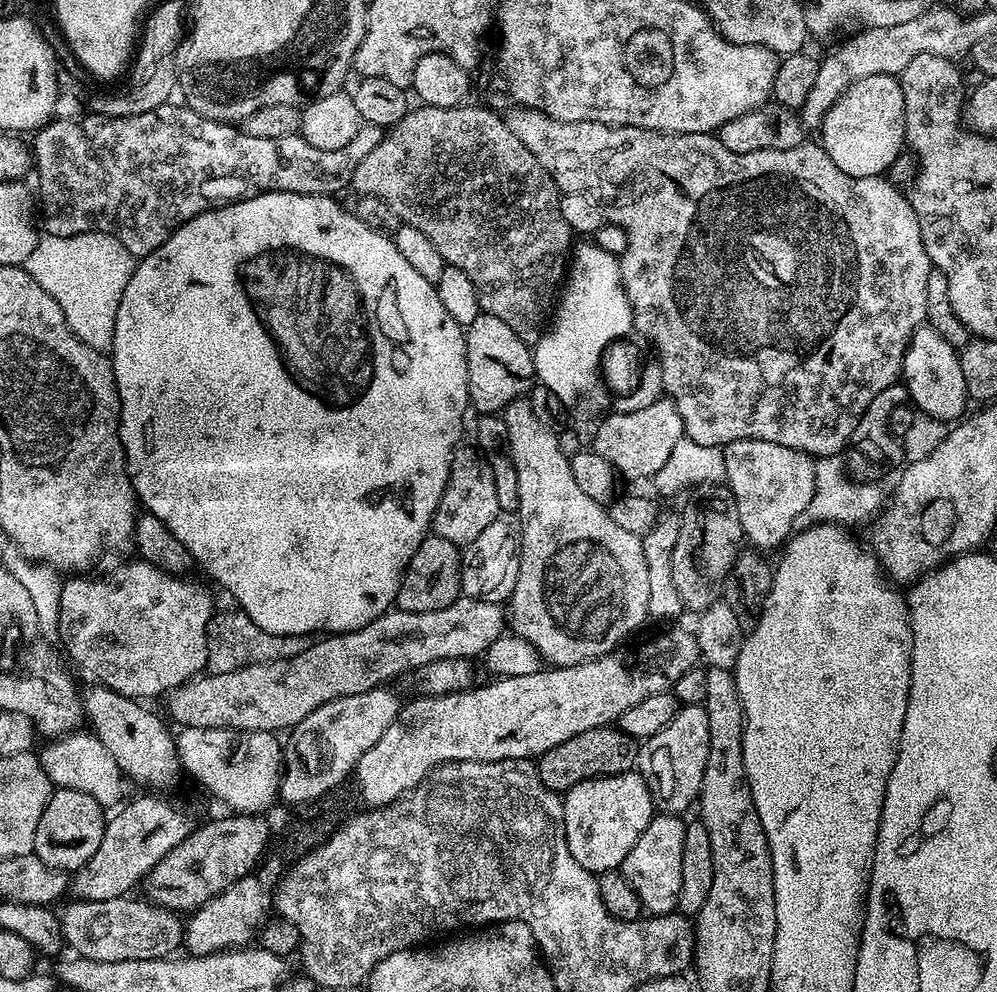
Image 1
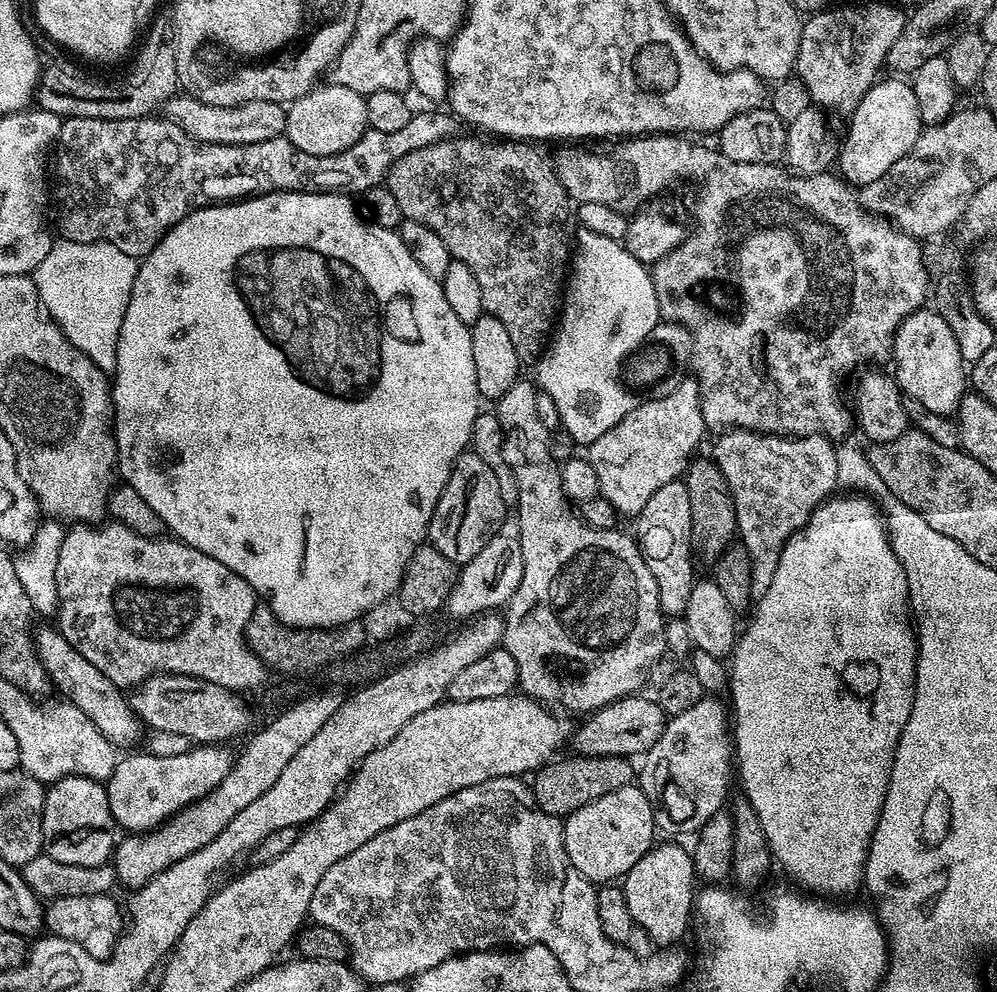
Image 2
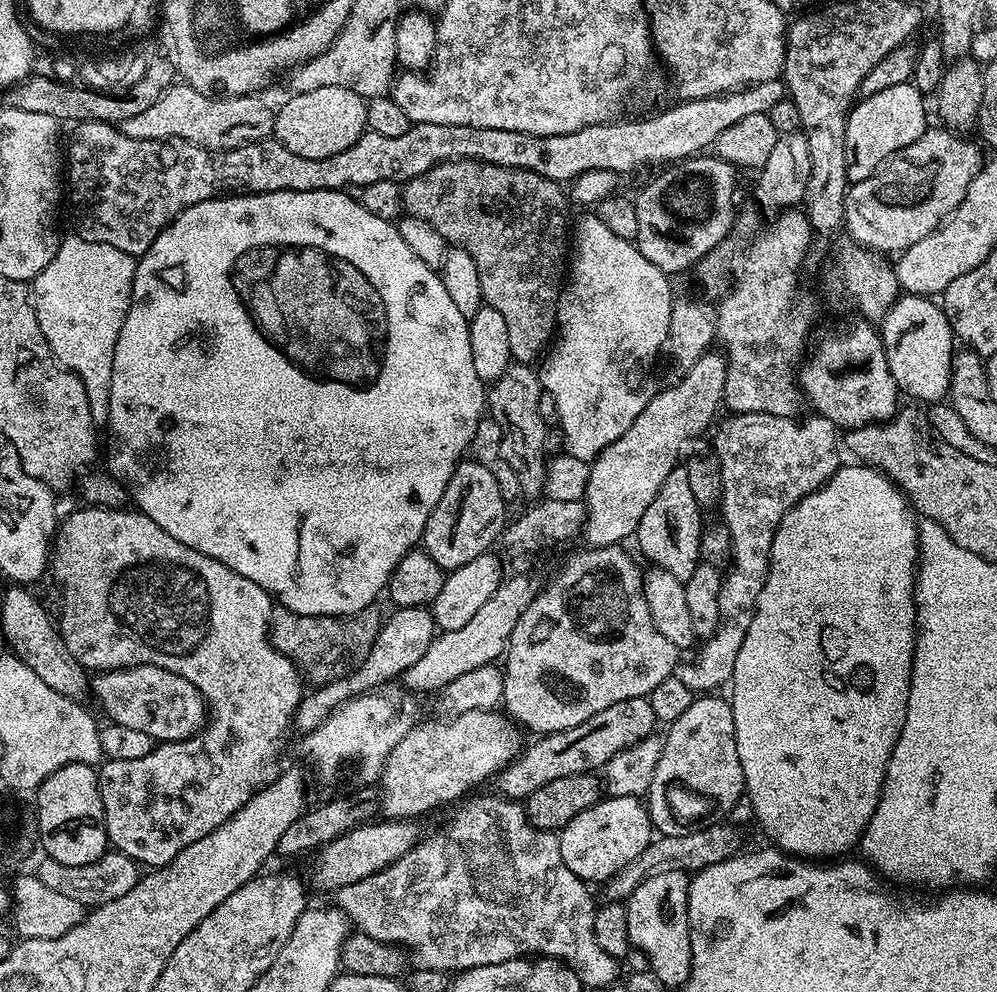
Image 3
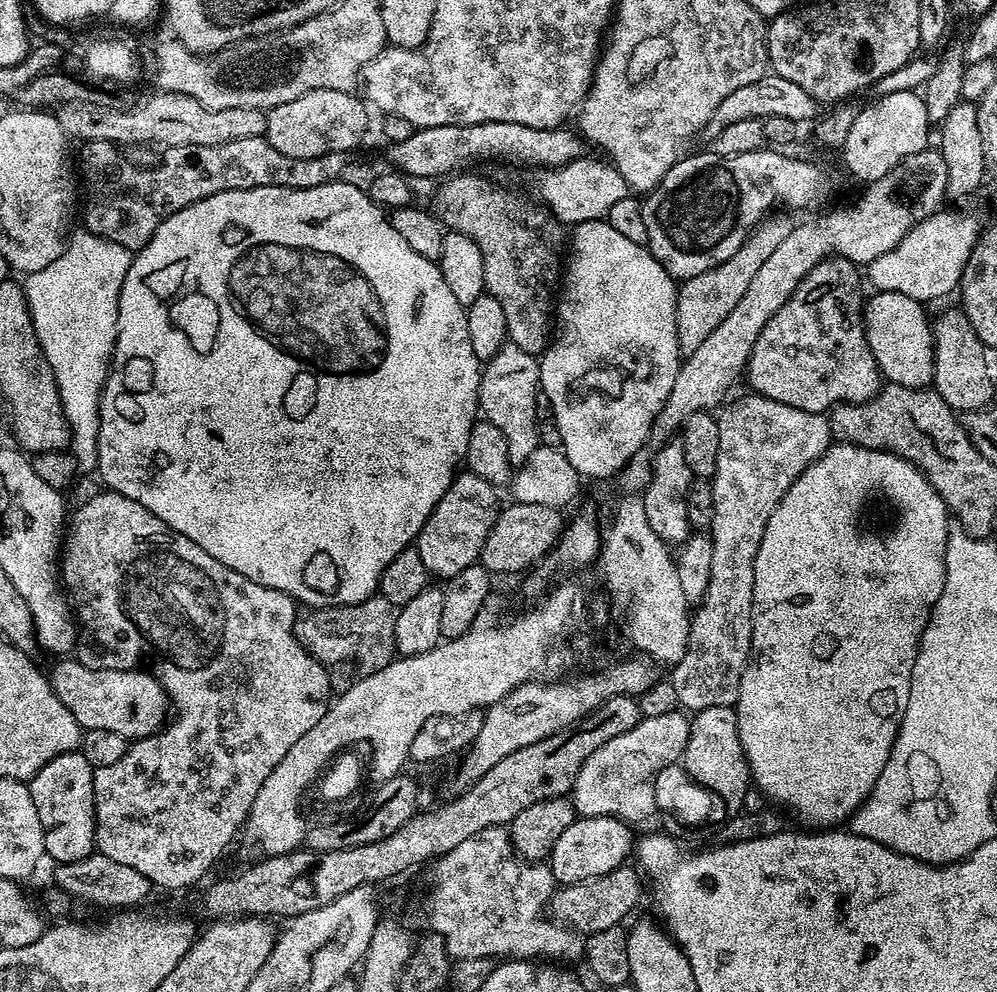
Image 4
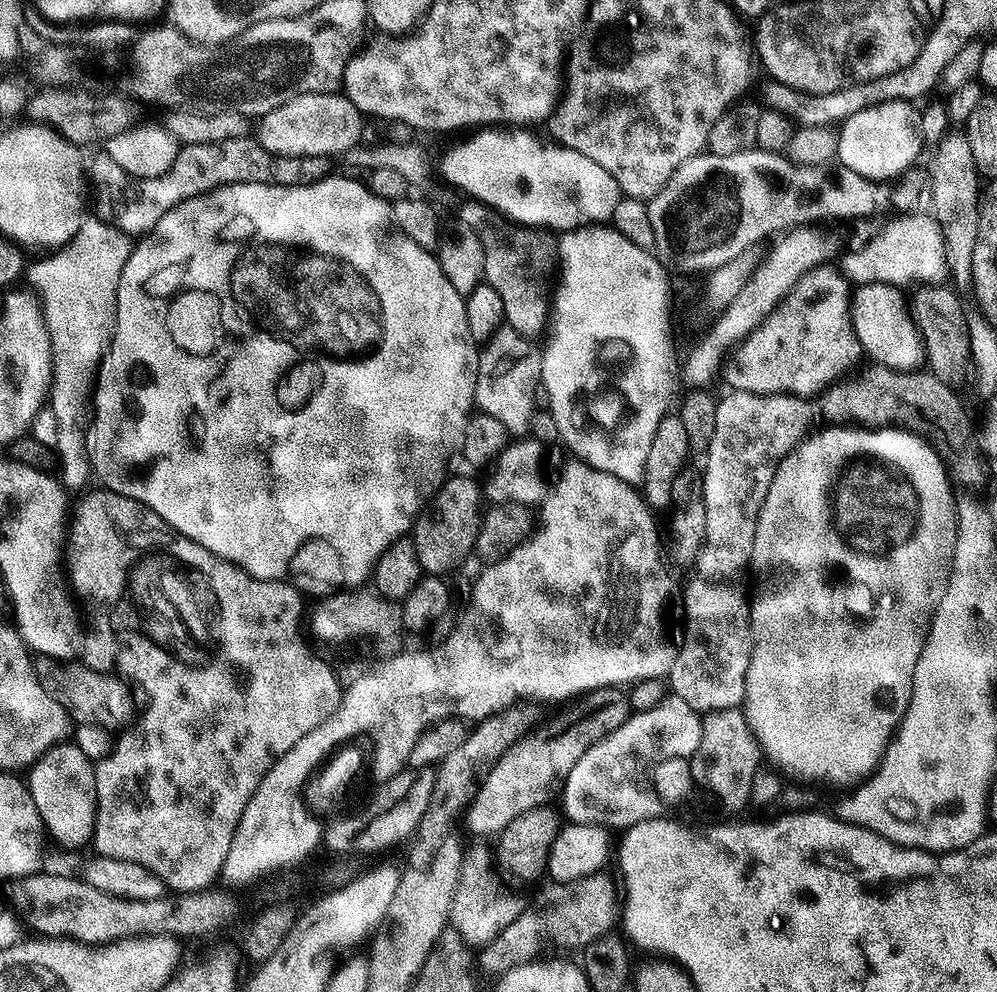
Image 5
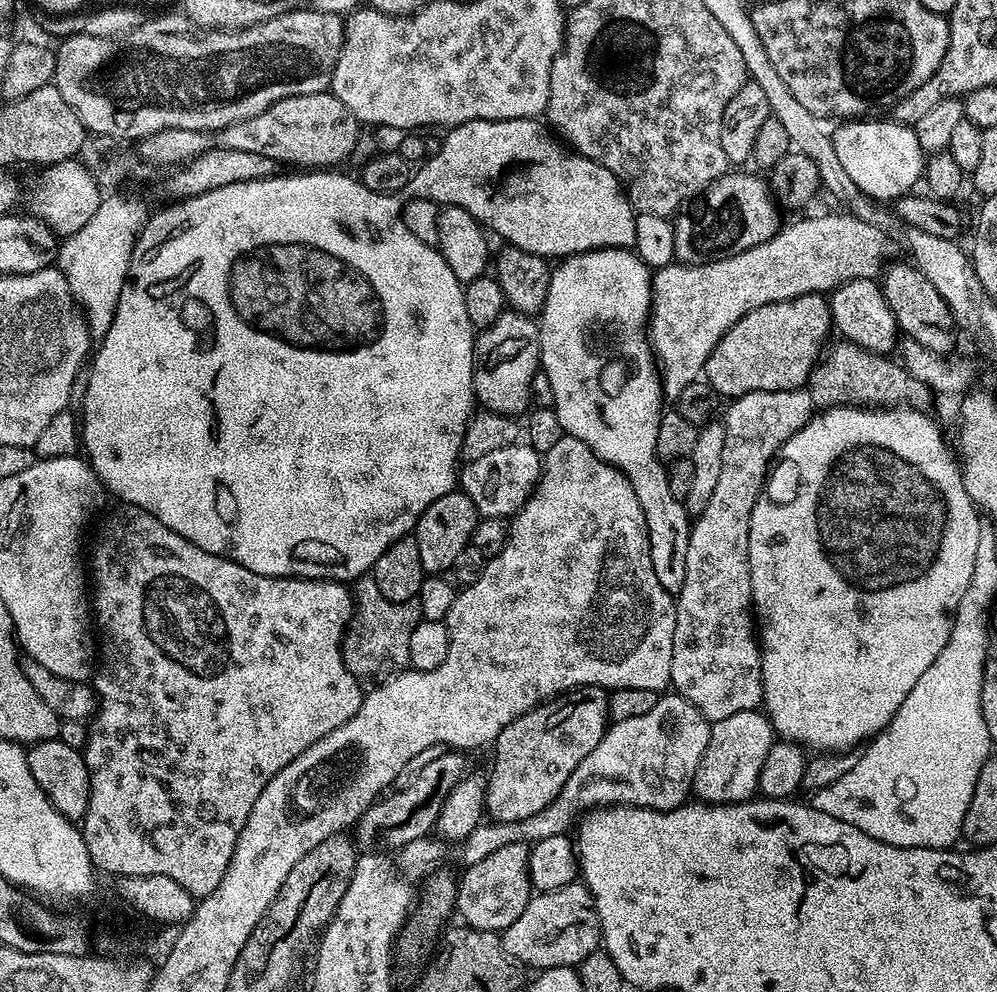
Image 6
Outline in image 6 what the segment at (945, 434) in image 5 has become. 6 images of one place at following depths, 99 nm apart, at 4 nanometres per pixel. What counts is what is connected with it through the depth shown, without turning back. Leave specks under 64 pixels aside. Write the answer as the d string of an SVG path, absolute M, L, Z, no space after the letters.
M841 339L840 344L835 342L827 345L826 351L821 355L817 365L812 369L810 378L806 385L810 398L812 399L812 407L816 410L827 410L829 408L847 408L855 406L857 408L914 408L917 410L927 409L927 404L934 399L932 389L914 378L903 364L895 359L889 358L887 355L879 352L871 352L862 346L852 344L849 340Z

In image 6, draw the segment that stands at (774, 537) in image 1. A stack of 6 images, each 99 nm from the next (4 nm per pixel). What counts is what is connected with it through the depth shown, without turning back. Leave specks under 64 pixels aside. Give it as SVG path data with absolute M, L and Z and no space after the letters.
M807 387L794 390L758 390L747 392L731 401L728 413L722 417L724 445L722 470L718 486L710 494L710 502L695 517L690 546L686 550L686 582L676 604L674 626L674 658L670 662L671 687L675 695L684 696L709 720L730 718L742 710L761 707L764 687L760 681L760 645L754 631L752 583L748 573L748 543L750 542L750 514L758 502L764 481L777 459L780 448L814 415L812 399Z

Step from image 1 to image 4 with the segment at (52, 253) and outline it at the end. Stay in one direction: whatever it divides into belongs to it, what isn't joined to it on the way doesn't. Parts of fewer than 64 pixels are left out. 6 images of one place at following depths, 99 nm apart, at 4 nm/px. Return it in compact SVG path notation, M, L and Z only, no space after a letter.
M79 231L67 237L64 253L50 262L50 266L27 273L28 281L23 281L22 287L40 351L56 379L72 431L70 453L81 473L92 474L98 462L100 399L112 367L112 351L116 349L118 298L134 252L93 232Z

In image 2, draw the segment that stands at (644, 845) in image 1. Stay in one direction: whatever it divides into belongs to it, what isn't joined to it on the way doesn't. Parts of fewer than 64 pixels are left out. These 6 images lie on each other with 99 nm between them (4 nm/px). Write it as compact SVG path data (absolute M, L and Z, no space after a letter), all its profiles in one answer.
M660 844L648 849L646 855L638 858L634 866L622 878L622 887L626 894L626 904L630 906L630 914L634 918L637 929L645 932L652 940L657 940L657 945L672 946L684 936L684 931L689 931L690 921L694 916L694 891L692 887L698 884L698 877L692 865L692 854L687 847L680 844Z

